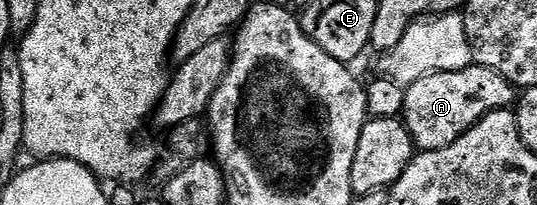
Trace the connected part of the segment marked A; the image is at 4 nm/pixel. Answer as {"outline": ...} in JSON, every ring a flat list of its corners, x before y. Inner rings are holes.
{"outline":[[471,63,460,71,429,73,416,83,405,86,404,107,400,120,408,127,415,146,421,152,440,151,477,121,497,109,510,109,516,101,516,87,496,71]]}

